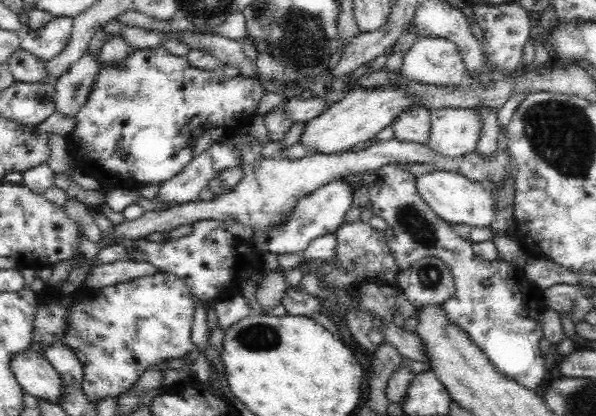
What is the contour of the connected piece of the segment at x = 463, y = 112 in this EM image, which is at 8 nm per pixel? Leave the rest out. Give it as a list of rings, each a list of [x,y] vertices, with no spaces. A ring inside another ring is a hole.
[[[441,108],[431,110],[427,146],[448,158],[475,152],[480,133],[480,116],[474,109]]]

